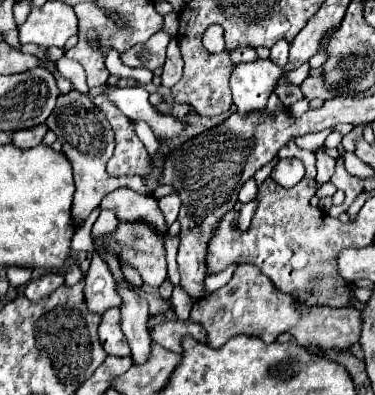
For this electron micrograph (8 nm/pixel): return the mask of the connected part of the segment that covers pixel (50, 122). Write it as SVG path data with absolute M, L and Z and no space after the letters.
M71 90L67 94L59 94L57 106L53 108L53 114L47 118L45 124L49 130L55 132L57 142L63 144L63 154L69 158L69 162L73 166L75 184L79 186L75 196L73 196L73 208L71 208L75 224L85 222L85 218L91 214L91 210L101 204L103 196L119 186L127 186L135 192L149 194L145 182L139 176L113 178L105 172L105 164L113 156L113 148L115 148L113 128L109 126L103 110L99 110L87 94L81 94L77 90Z

